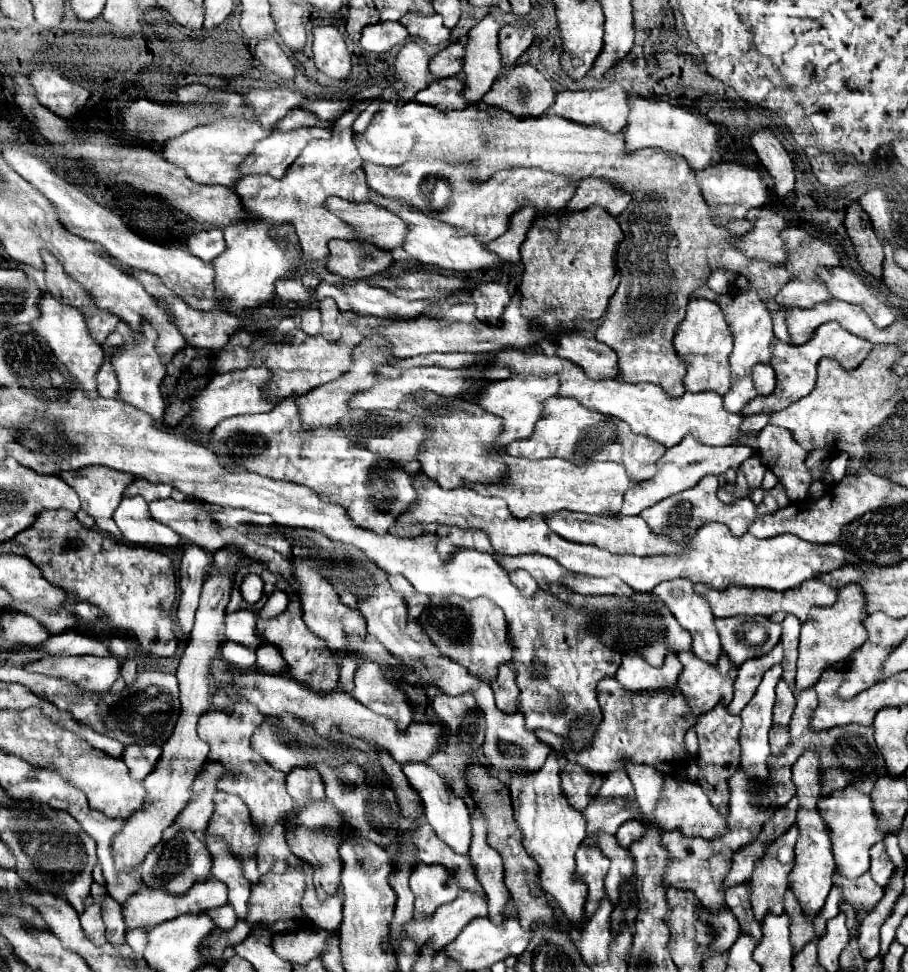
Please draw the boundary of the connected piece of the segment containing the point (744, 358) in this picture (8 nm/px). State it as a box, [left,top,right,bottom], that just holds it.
[691,286,775,414]

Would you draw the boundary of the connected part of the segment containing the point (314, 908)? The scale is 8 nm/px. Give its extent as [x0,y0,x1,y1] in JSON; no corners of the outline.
[303,886,343,932]

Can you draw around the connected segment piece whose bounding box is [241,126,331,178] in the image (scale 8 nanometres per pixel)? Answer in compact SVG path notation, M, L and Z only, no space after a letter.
M301 126L291 132L273 130L271 136L257 142L253 152L241 164L243 174L269 174L281 178L301 150L317 138L329 138L331 128L325 126Z

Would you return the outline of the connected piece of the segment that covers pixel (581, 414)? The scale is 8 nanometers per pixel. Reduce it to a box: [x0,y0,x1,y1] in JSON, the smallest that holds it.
[507,396,667,480]

